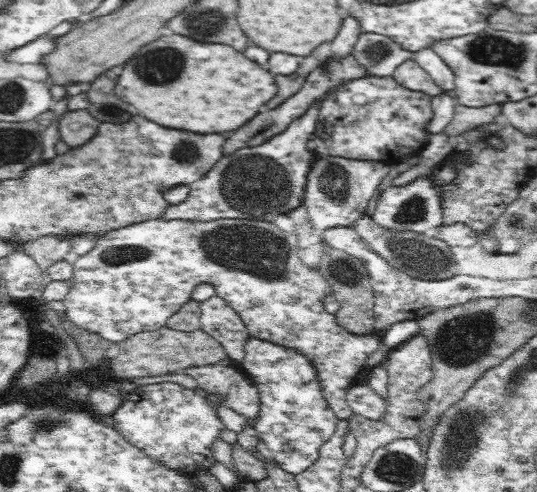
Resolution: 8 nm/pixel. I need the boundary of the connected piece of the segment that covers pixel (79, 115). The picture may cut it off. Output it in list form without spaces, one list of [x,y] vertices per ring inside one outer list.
[[[86,109],[67,110],[58,121],[58,130],[63,142],[69,145],[69,148],[75,148],[75,144],[85,144],[99,128],[99,120]]]

